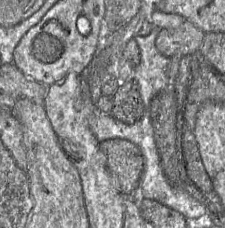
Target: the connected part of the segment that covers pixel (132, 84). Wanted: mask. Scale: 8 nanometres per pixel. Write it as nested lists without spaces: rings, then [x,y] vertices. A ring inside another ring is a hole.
[[[135,79],[121,82],[112,96],[112,116],[125,123],[134,124],[143,114],[143,100]]]

